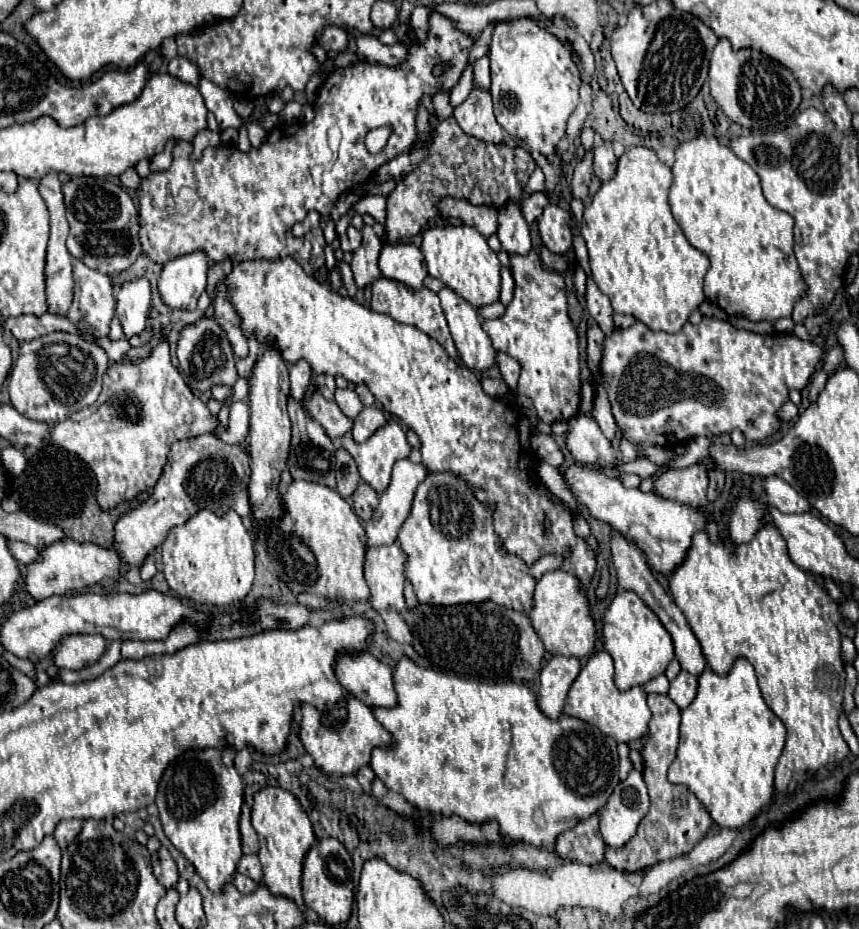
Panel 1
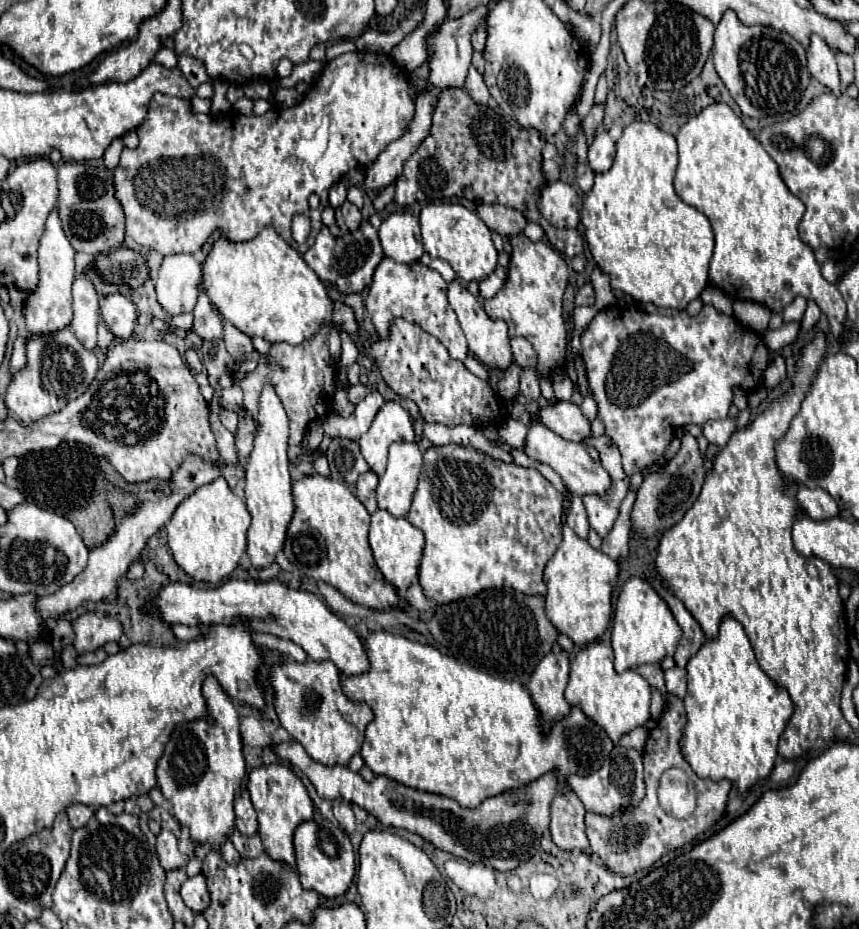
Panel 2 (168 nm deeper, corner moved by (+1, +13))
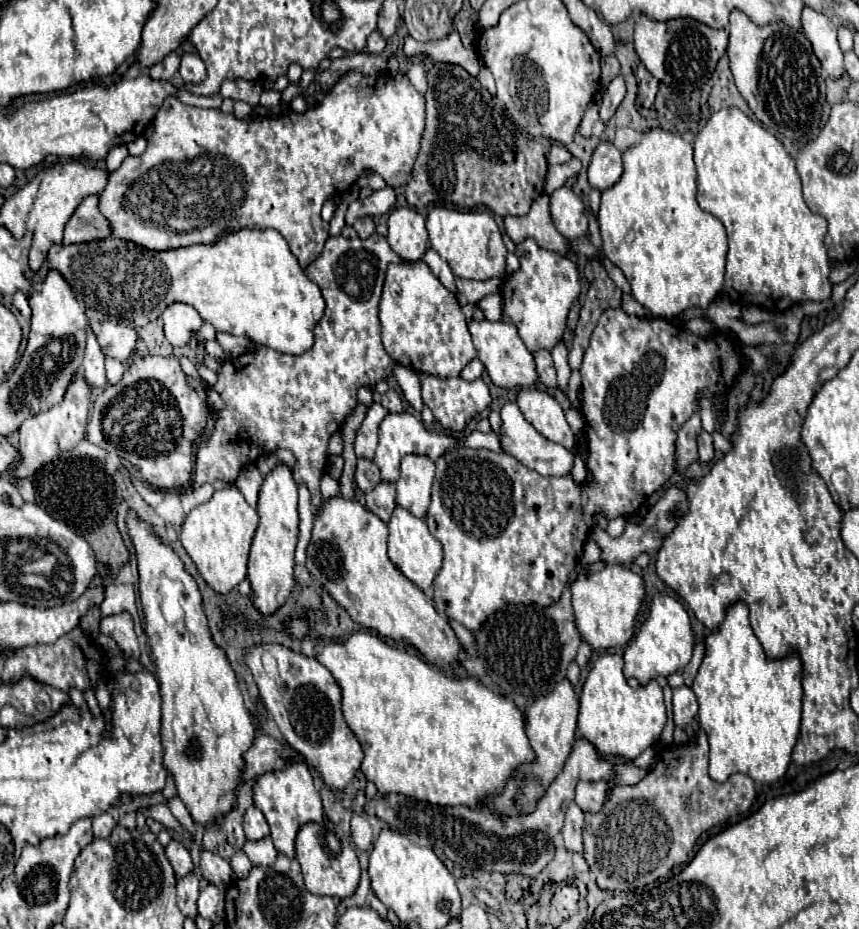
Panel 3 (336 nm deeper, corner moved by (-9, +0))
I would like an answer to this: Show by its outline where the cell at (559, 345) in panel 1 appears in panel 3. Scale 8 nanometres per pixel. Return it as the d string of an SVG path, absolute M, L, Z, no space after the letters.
M526 239L524 243L520 243L516 247L516 255L520 259L520 269L512 273L500 289L504 301L502 321L510 321L516 325L520 339L532 353L540 349L552 351L552 347L564 335L568 309L581 292L578 269L568 257L540 249L534 239Z

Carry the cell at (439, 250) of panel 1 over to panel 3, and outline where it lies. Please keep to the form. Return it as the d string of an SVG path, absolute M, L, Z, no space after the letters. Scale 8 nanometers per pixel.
M436 207L426 219L426 229L430 235L432 249L450 265L456 277L486 281L504 275L506 247L496 221L486 210L463 212Z

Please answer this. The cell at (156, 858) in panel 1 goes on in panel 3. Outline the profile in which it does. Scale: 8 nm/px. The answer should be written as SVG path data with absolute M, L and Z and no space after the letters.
M172 839L172 841L166 845L166 857L168 857L168 861L172 863L176 877L184 877L184 875L188 875L188 873L194 871L192 857L190 857L188 849L186 849L180 841L174 841L174 839Z

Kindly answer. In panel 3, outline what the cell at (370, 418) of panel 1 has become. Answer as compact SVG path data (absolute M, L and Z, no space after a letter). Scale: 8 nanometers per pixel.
M380 403L370 405L362 427L356 431L356 439L354 439L356 457L366 457L366 459L374 457L374 451L378 445L378 427L386 415L388 411Z

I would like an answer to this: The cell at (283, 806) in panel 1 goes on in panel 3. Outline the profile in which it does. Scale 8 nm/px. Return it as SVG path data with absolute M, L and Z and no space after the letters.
M294 761L286 765L282 771L270 771L256 779L254 783L254 805L260 807L264 813L268 825L270 825L270 837L274 841L274 847L278 853L288 855L290 859L296 857L296 833L306 823L322 823L324 821L324 809L320 793L314 787L314 777L310 773L310 767L304 761Z

